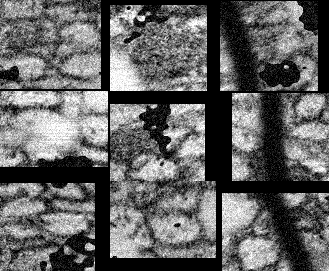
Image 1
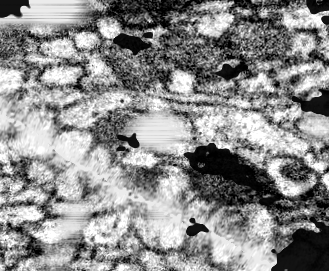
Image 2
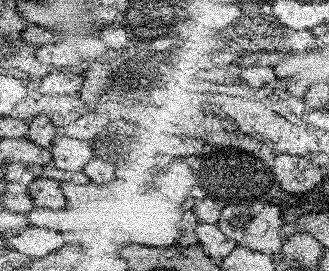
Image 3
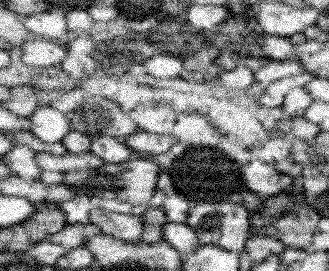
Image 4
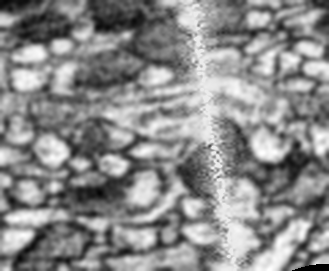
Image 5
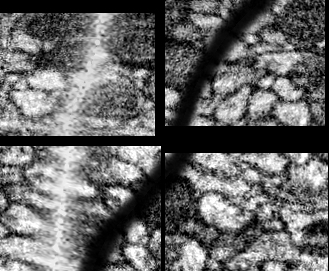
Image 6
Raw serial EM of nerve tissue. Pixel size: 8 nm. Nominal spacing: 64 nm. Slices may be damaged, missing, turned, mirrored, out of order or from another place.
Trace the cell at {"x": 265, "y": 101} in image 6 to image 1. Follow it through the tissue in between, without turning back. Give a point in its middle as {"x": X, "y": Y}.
{"x": 308, "y": 108}

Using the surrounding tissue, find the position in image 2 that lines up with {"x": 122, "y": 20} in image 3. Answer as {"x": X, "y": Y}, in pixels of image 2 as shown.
{"x": 109, "y": 11}

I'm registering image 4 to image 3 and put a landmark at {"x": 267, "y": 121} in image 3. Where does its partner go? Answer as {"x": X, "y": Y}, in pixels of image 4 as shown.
{"x": 248, "y": 124}

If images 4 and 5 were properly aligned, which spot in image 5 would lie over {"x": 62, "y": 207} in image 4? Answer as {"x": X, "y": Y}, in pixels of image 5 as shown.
{"x": 81, "y": 230}

